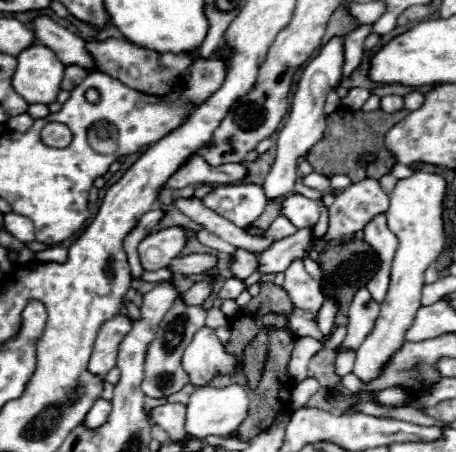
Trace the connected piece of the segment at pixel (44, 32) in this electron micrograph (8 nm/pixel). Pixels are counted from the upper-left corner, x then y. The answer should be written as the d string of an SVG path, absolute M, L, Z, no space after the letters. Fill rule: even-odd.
M48 16L36 18L32 22L32 28L36 32L38 42L42 42L50 50L54 50L56 56L60 56L60 62L64 66L76 64L76 66L84 66L84 70L92 72L92 54L88 54L86 42L80 36L68 32L66 28L62 28Z

